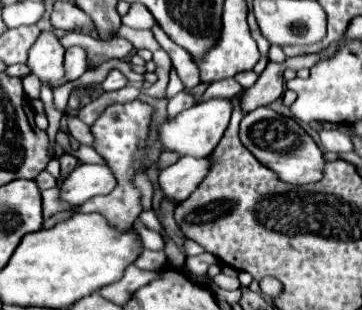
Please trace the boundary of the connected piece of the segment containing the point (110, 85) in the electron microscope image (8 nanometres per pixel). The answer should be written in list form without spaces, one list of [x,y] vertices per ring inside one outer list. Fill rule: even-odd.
[[[110,70],[108,72],[108,76],[98,84],[98,88],[102,90],[102,92],[112,92],[112,90],[120,90],[120,88],[124,88],[126,86],[126,78],[124,78],[124,74],[120,72],[120,70]]]

